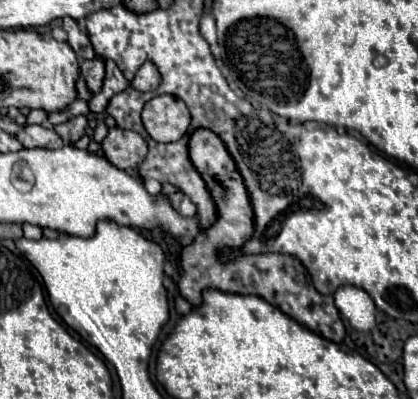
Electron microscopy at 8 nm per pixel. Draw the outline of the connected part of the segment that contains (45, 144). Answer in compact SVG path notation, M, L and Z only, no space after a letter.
M26 124L16 138L22 142L24 148L62 148L62 138L44 126L30 126Z

